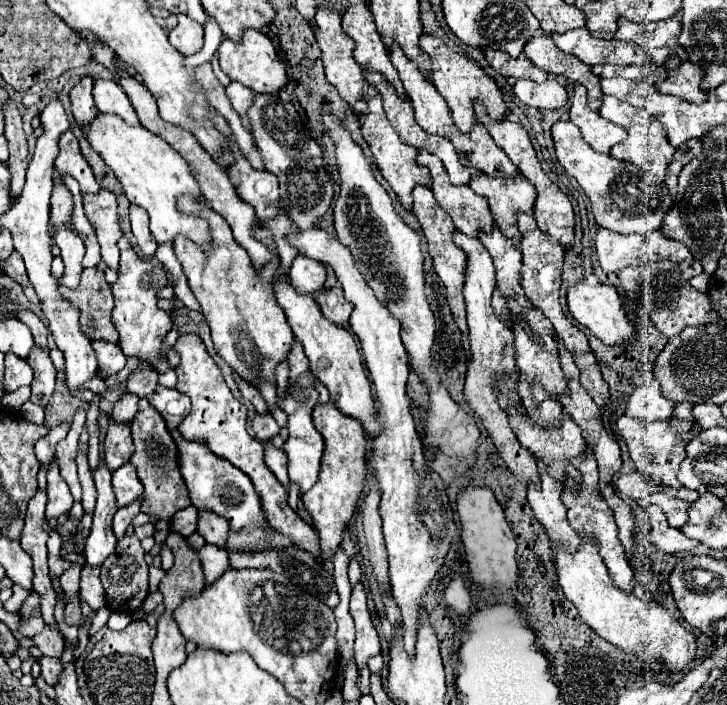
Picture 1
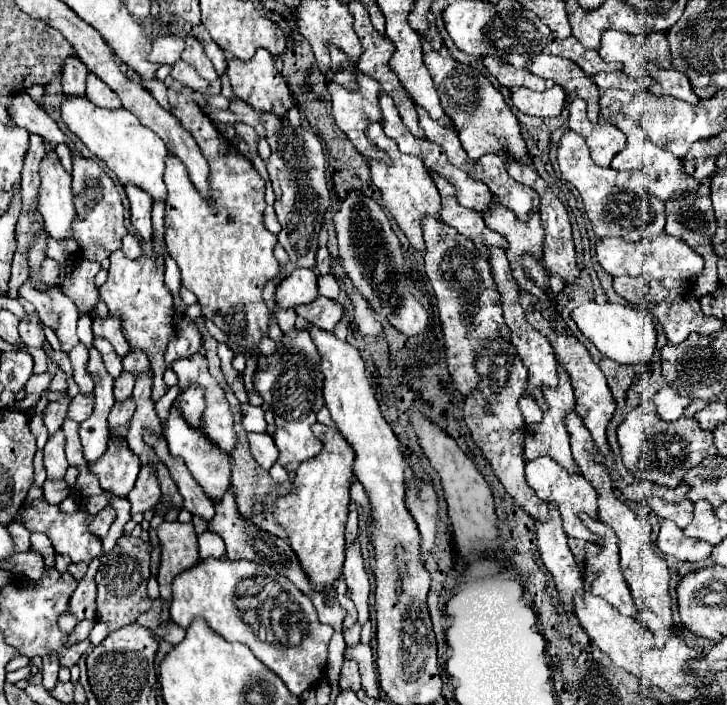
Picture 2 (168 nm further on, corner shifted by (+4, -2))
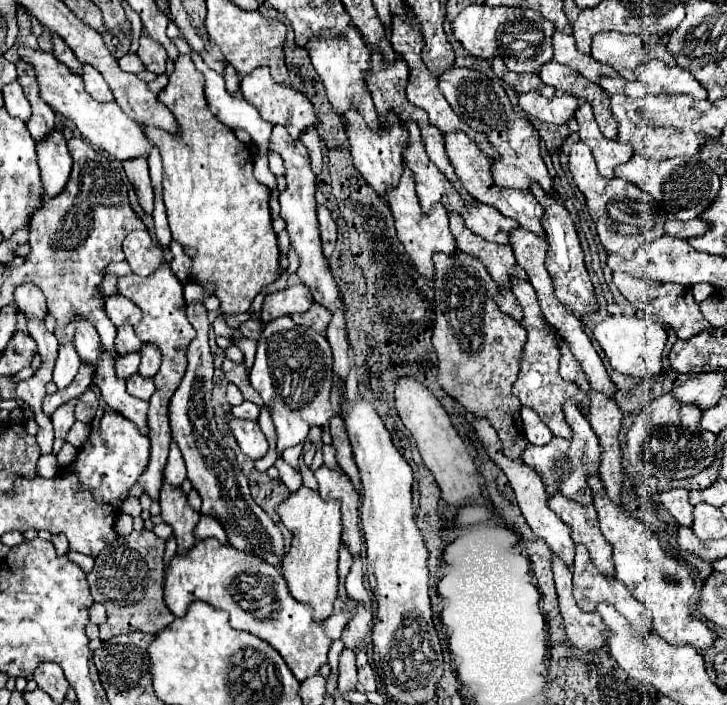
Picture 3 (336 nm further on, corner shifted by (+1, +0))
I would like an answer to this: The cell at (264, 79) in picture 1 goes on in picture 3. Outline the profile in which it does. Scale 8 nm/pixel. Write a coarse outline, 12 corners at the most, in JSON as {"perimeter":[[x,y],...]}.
{"perimeter":[[267,67],[241,77],[241,93],[265,121],[299,137],[313,105]]}

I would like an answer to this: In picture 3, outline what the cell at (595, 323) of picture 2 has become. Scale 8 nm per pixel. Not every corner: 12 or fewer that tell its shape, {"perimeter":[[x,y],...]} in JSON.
{"perimeter":[[607,315],[593,335],[615,371],[661,371],[655,319]]}

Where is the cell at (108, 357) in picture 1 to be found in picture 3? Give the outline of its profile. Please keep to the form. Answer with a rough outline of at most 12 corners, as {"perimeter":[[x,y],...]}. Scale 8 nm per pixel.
{"perimeter":[[123,295],[105,299],[105,313],[115,327],[135,325],[141,309]]}

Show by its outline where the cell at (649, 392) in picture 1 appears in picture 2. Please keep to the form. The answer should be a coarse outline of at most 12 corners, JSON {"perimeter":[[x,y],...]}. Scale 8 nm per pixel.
{"perimeter":[[664,385],[654,397],[658,415],[676,421],[692,403]]}

